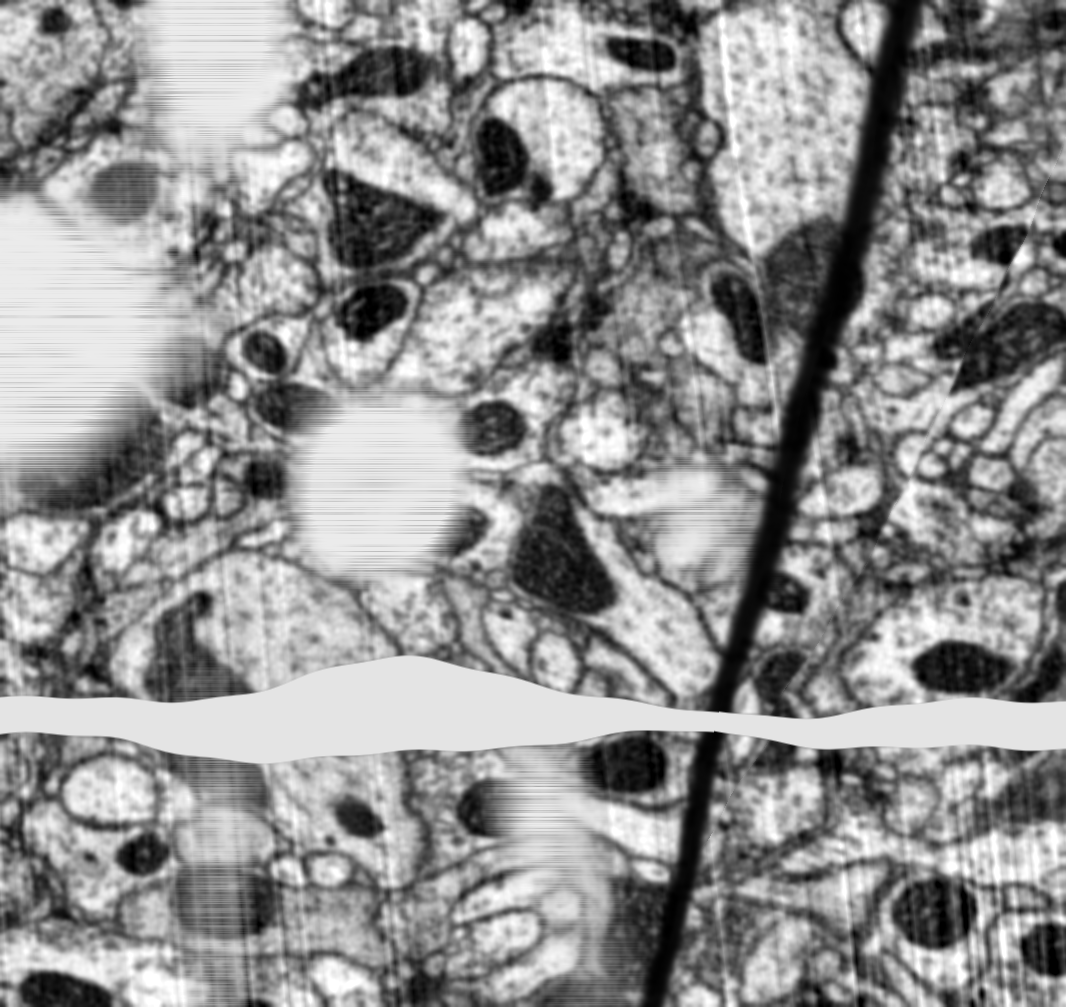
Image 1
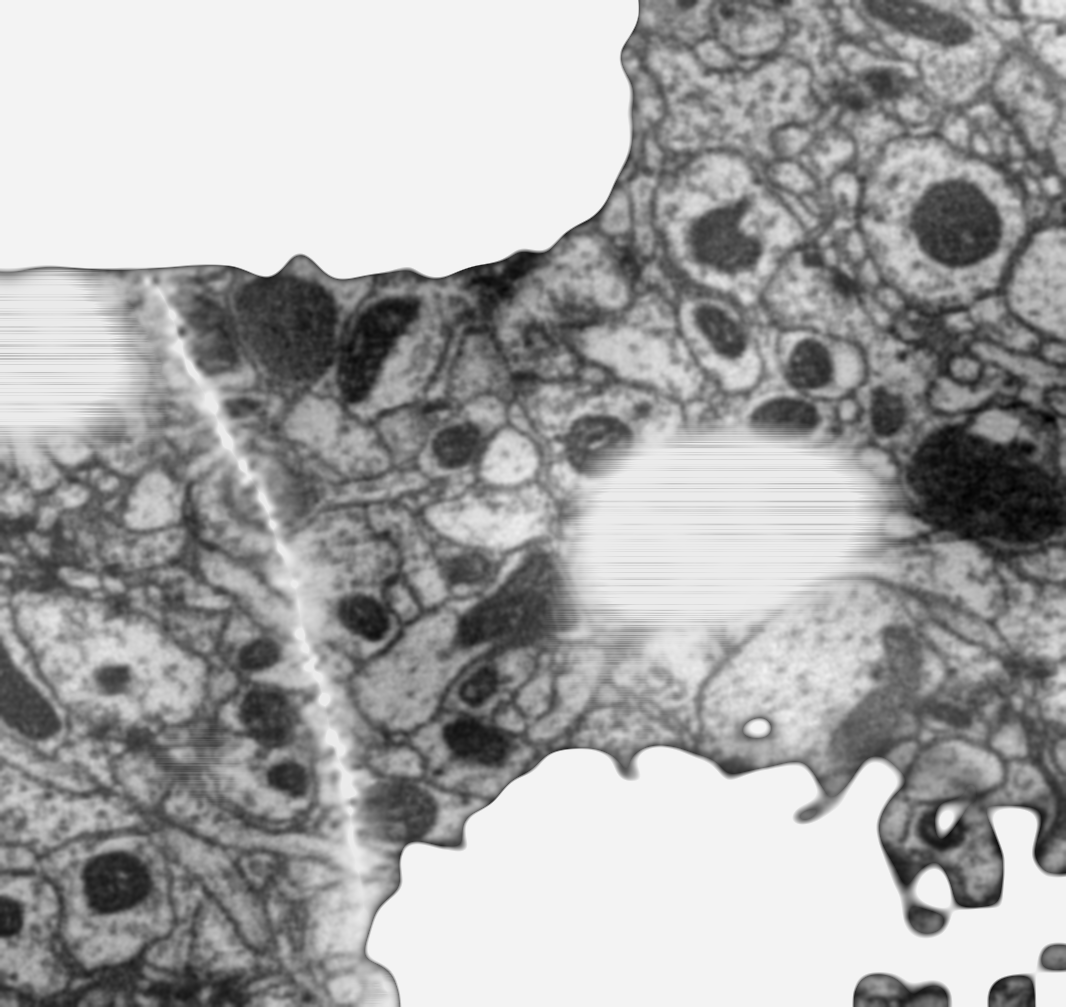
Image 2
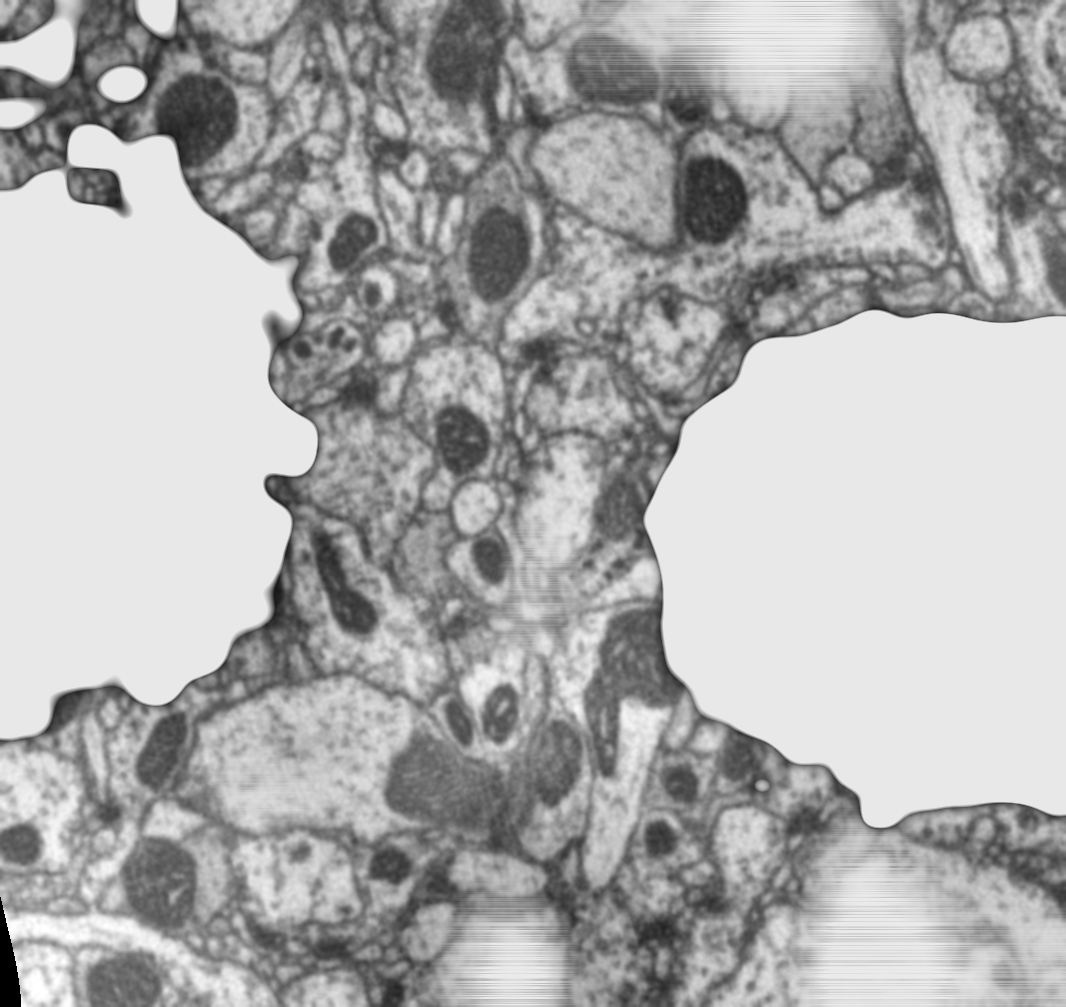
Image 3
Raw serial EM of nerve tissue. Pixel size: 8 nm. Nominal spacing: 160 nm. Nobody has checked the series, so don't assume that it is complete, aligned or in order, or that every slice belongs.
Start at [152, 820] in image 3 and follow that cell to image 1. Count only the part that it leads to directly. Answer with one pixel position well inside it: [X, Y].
[871, 30]

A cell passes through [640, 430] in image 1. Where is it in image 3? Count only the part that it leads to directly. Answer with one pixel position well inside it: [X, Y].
[475, 503]

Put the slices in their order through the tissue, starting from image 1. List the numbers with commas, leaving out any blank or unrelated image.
1, 2, 3

